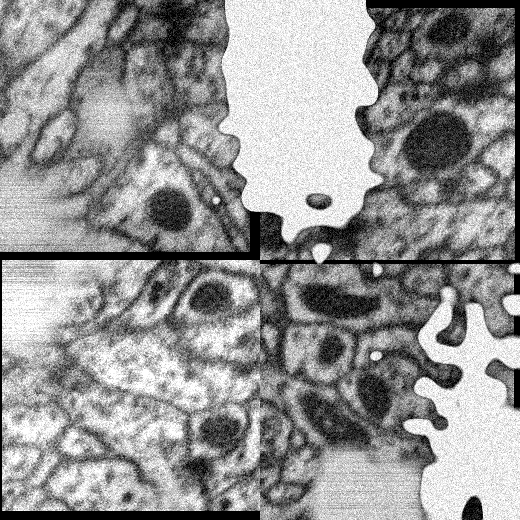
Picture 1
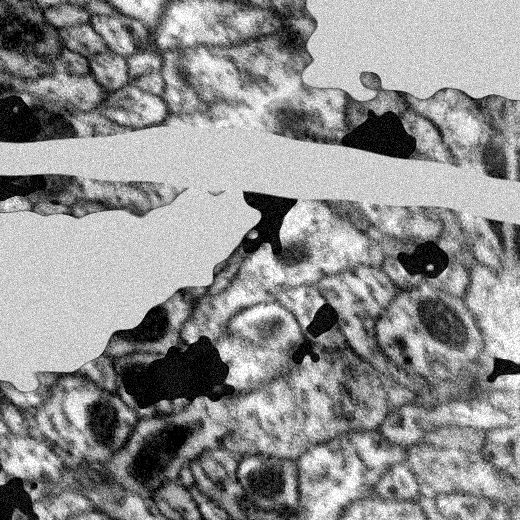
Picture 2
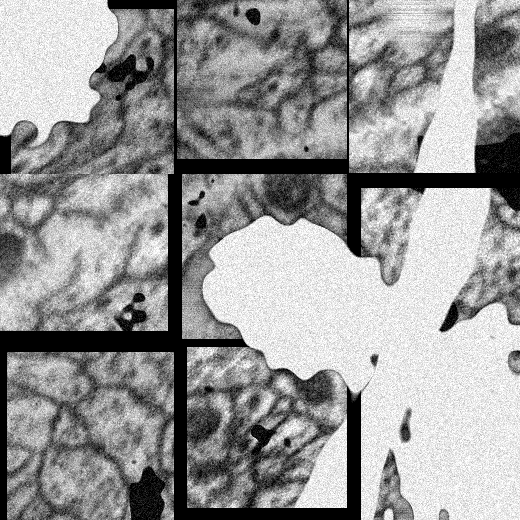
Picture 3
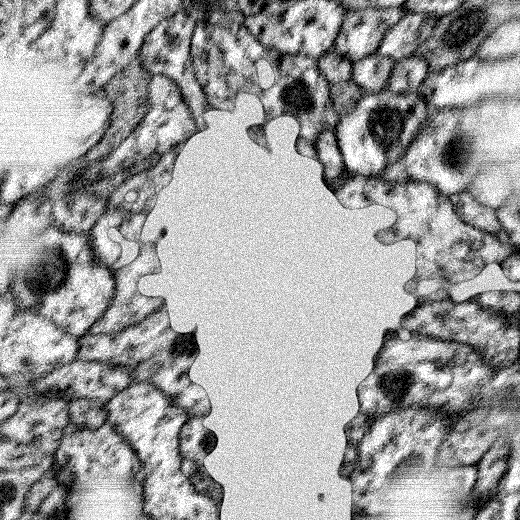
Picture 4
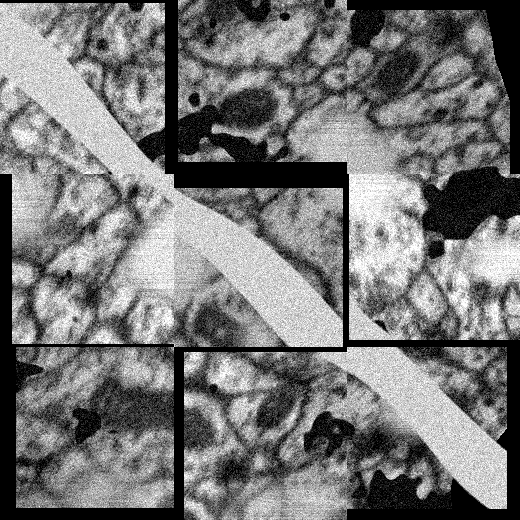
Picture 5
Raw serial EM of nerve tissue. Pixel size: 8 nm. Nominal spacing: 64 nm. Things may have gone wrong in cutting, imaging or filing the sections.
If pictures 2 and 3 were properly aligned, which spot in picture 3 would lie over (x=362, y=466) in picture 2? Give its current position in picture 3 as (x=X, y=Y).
(x=103, y=424)

